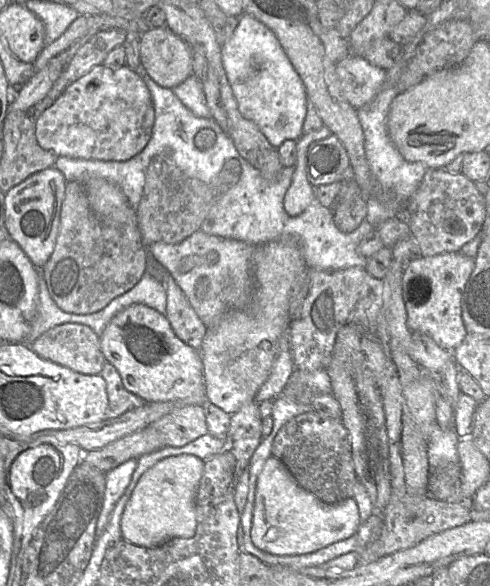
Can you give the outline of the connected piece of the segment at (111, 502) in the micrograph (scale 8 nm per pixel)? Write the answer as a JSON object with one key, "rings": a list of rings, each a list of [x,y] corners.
{"rings":[[[130,459],[105,473],[104,500],[95,528],[95,542],[105,530],[110,515],[128,487],[136,466],[137,460]]]}

